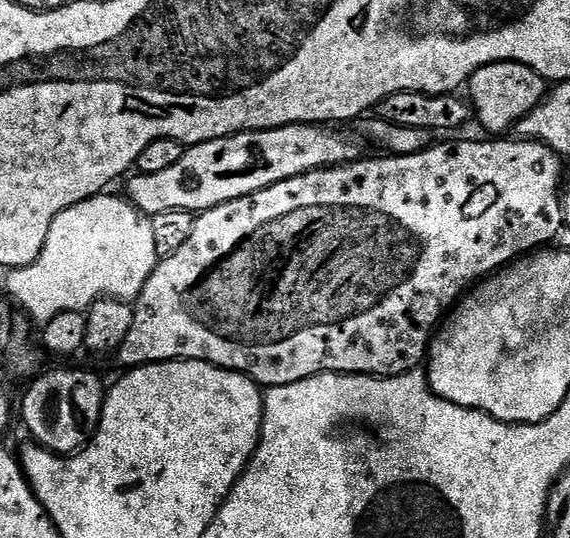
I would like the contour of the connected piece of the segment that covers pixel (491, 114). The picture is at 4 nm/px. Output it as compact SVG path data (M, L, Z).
M516 62L489 64L475 73L469 83L469 101L477 115L477 122L488 130L488 135L499 136L502 130L510 131L529 111L537 108L548 93L545 79L533 68Z

